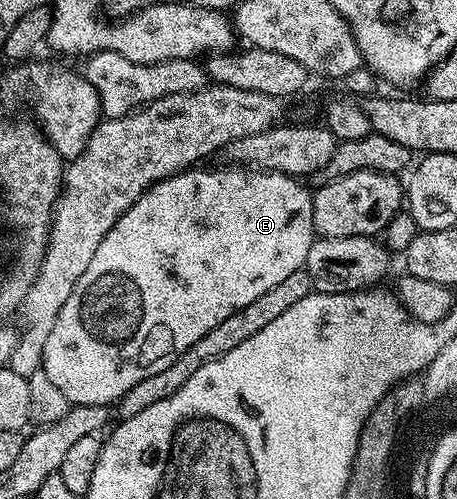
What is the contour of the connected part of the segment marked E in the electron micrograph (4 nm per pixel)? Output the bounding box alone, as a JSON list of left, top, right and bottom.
[41,168,317,407]

